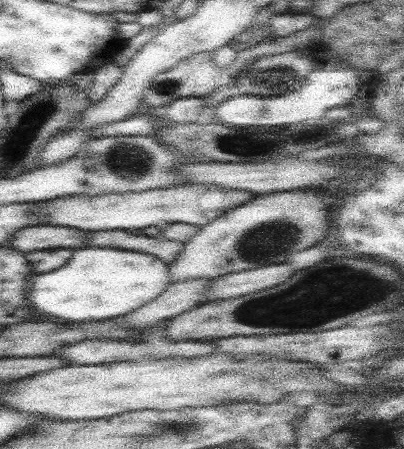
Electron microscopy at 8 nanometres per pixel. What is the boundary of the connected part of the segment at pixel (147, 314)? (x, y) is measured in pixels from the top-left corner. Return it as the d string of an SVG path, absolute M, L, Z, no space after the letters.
M189 279L172 283L163 294L153 301L117 317L117 327L123 325L127 329L149 329L160 321L170 321L192 308L200 307L207 300L207 288L211 279Z

